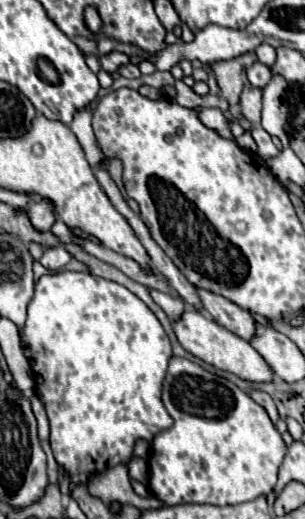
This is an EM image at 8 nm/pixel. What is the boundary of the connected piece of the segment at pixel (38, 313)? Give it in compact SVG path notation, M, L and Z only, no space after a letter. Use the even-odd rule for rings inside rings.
M54 272L54 274L42 276L34 286L34 296L32 296L32 302L28 304L28 320L24 324L22 344L26 344L34 356L32 372L34 372L34 380L36 380L36 396L42 400L42 404L48 412L50 446L52 446L56 462L60 466L64 466L64 470L72 478L70 488L74 488L80 482L88 482L88 478L92 474L104 472L106 468L112 468L118 464L126 464L128 458L132 456L136 440L152 440L158 432L168 430L172 426L172 418L160 400L162 380L164 380L164 374L168 368L168 360L172 358L170 340L168 340L162 324L158 322L158 318L152 314L152 310L140 298L136 298L130 290L126 290L124 286L110 282L110 280L104 280L104 278L98 278L98 276L92 276L88 272Z

